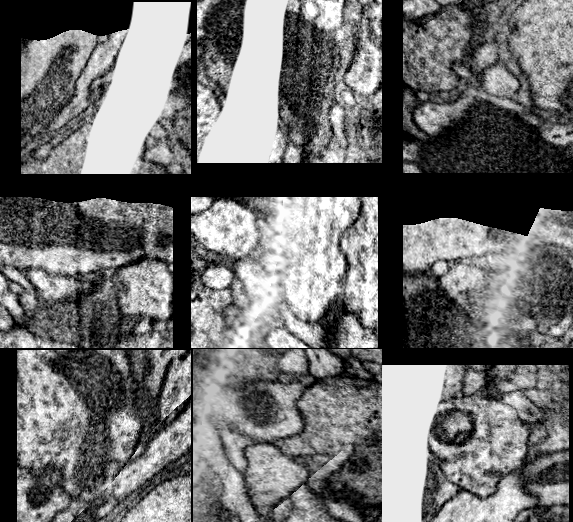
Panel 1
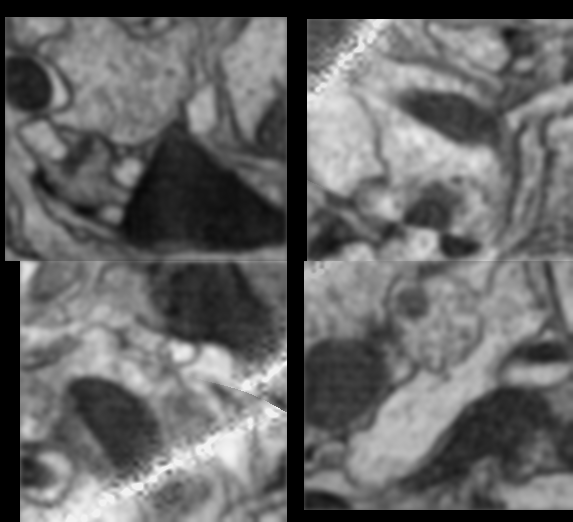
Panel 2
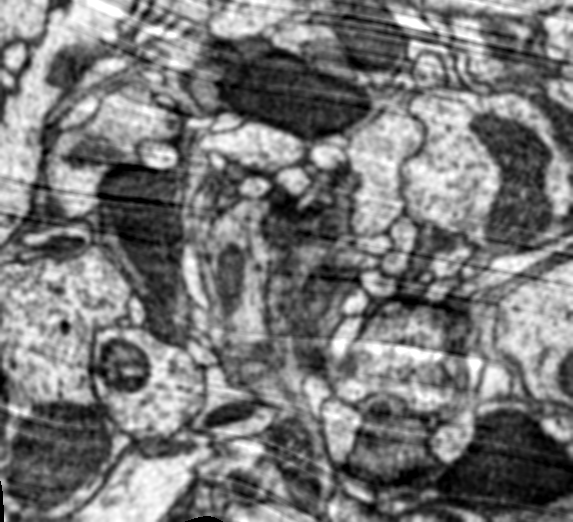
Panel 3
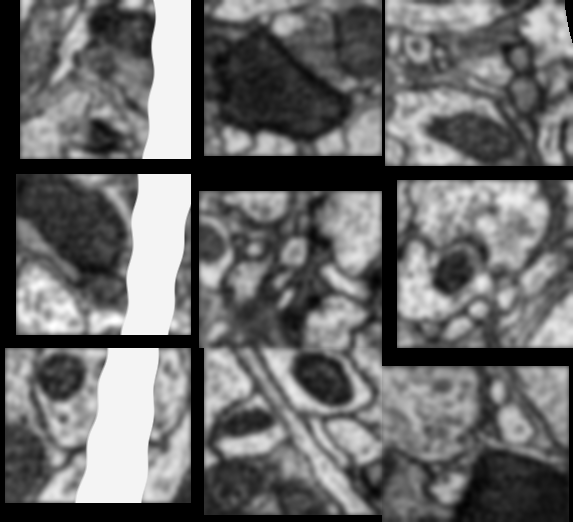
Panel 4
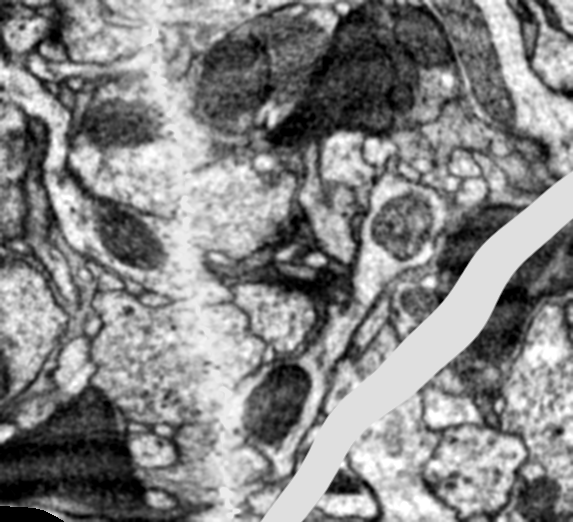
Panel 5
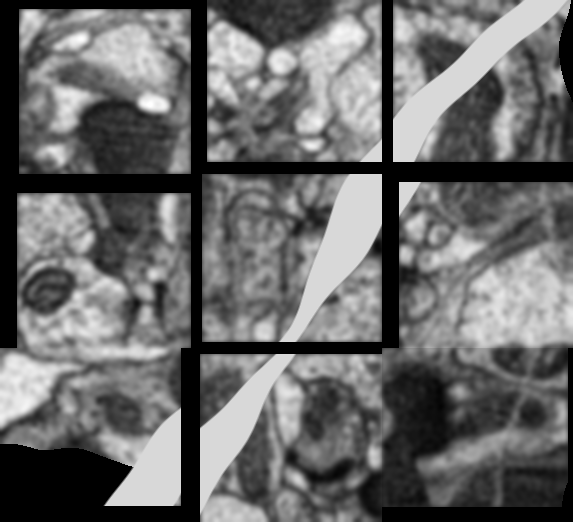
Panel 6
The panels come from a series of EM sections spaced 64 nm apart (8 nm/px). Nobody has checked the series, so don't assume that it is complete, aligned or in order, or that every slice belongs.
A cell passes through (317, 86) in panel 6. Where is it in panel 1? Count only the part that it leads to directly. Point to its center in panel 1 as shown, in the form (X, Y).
(311, 246)

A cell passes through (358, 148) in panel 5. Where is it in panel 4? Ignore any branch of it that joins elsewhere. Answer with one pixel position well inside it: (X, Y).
(267, 197)

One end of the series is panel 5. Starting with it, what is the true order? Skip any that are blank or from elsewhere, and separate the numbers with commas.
5, 2, 4, 1, 3, 6

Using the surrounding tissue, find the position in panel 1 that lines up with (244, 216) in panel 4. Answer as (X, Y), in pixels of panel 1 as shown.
(203, 242)

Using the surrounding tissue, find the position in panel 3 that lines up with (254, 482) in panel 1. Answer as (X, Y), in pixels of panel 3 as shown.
(332, 437)

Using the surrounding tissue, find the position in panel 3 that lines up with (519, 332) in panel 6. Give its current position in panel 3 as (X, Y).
(549, 336)

